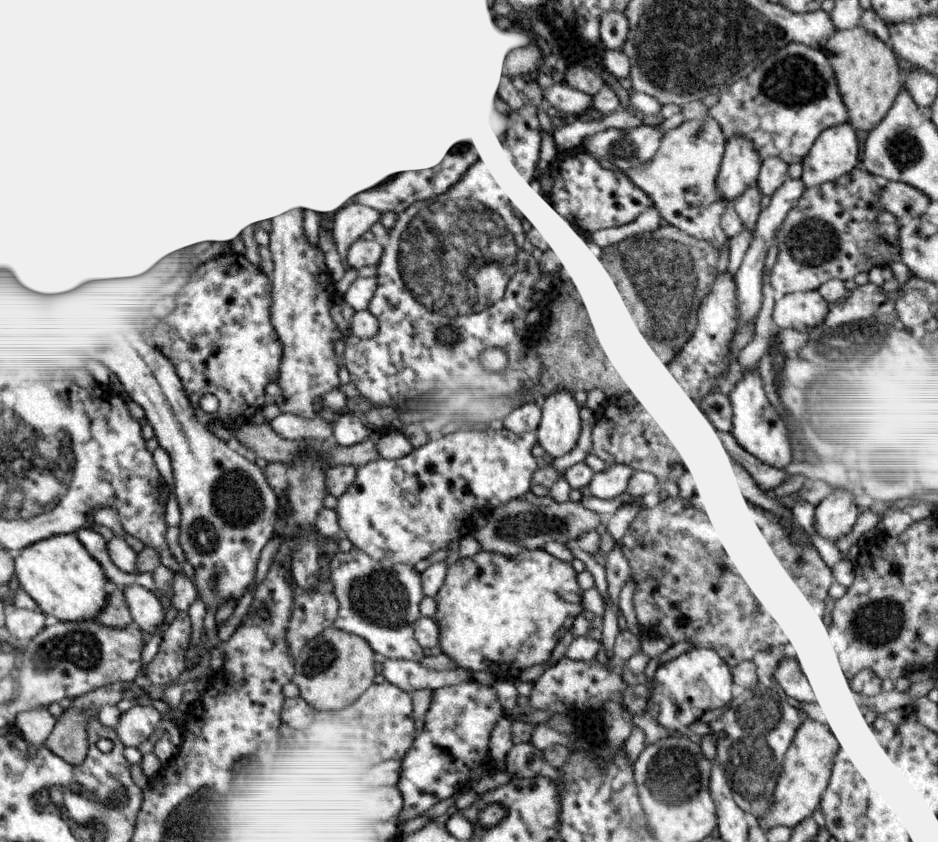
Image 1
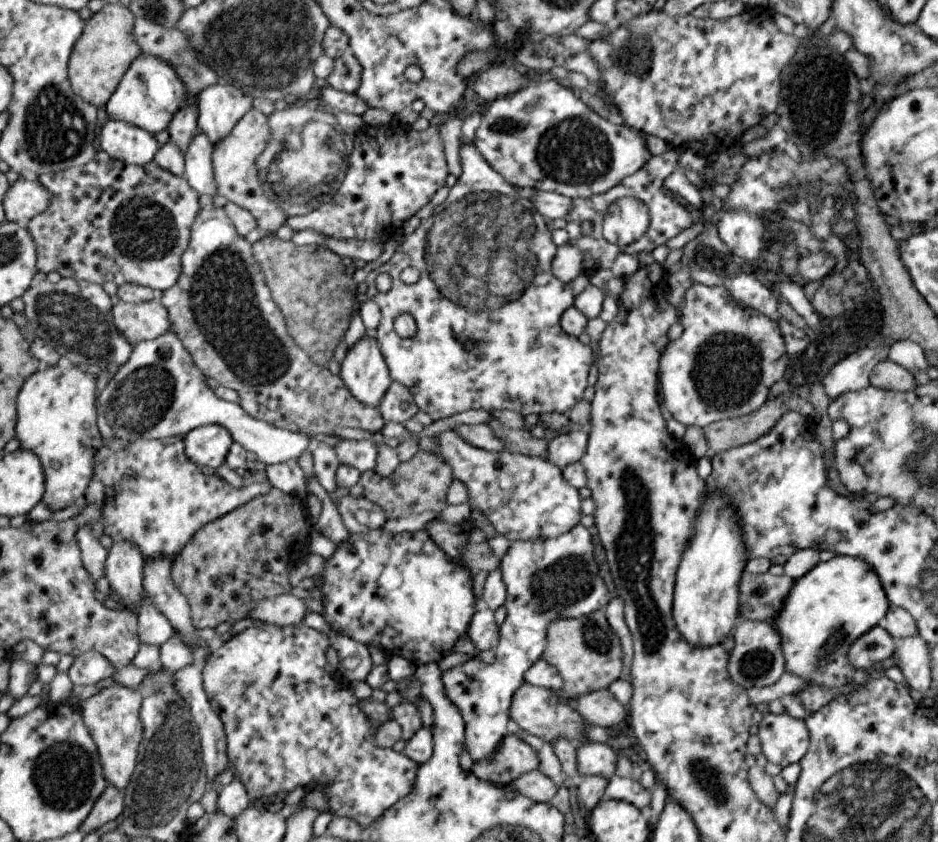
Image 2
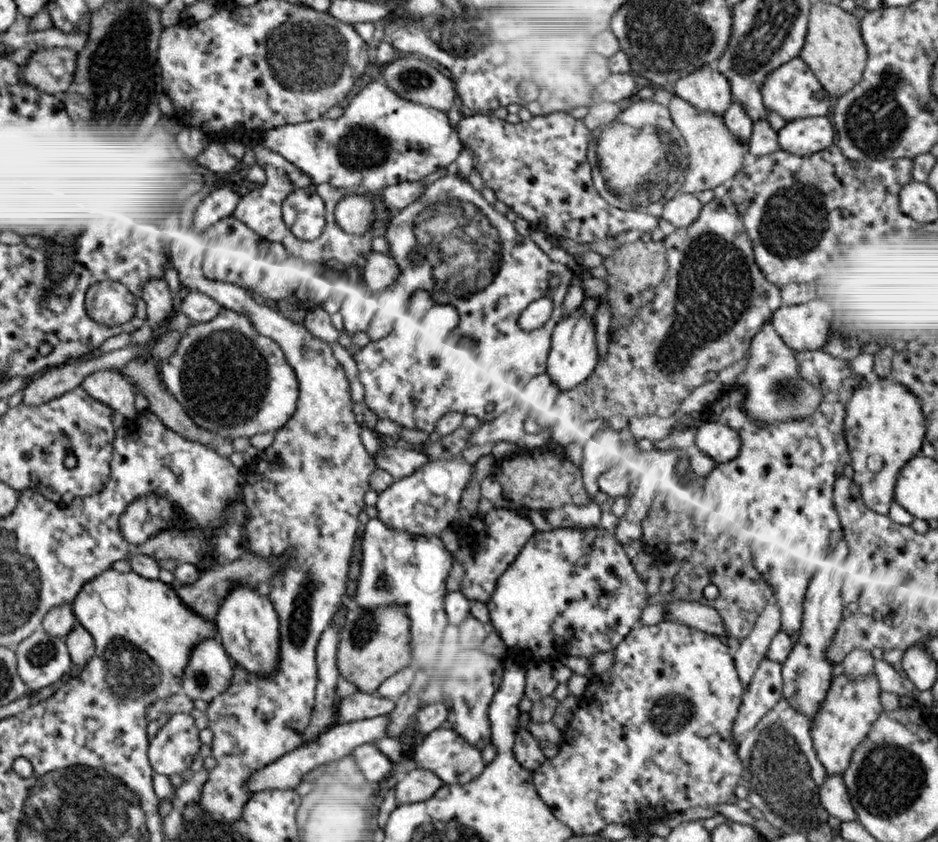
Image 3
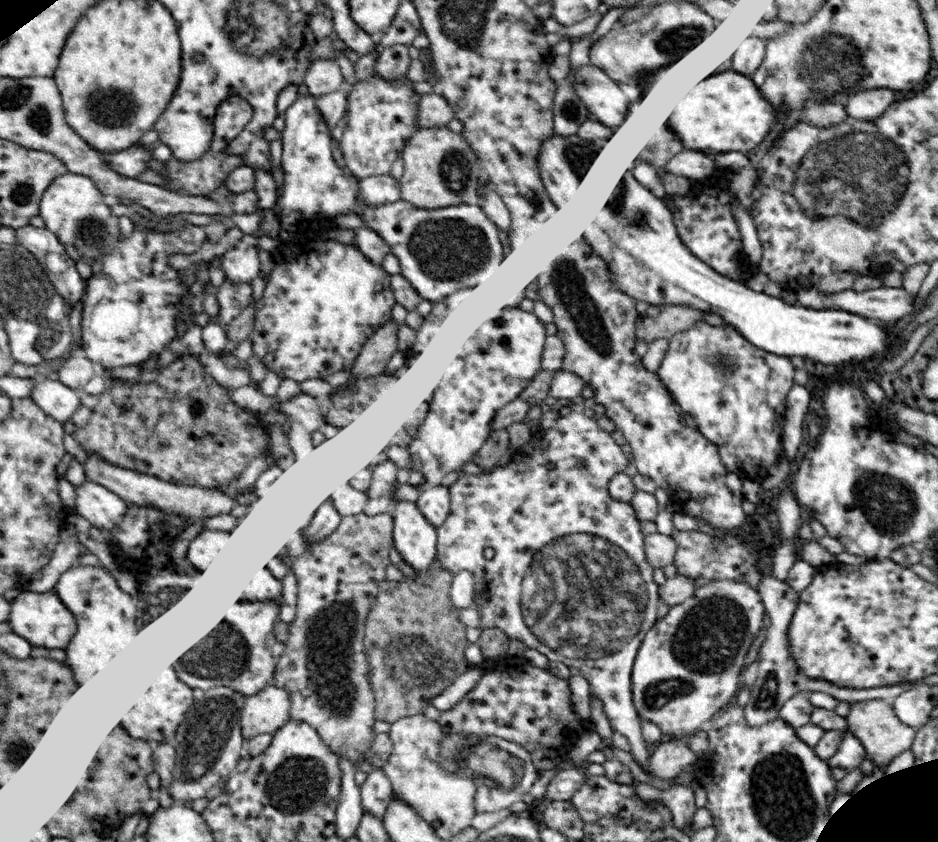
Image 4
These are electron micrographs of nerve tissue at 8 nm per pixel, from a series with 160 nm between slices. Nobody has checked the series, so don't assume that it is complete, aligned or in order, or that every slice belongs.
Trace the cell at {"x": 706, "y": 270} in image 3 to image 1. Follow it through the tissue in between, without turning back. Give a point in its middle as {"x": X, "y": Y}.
{"x": 630, "y": 430}

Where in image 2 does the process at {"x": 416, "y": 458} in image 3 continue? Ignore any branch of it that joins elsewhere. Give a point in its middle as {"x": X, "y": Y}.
{"x": 567, "y": 448}

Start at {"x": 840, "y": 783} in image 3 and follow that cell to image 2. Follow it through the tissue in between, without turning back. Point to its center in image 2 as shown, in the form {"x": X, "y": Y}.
{"x": 109, "y": 805}

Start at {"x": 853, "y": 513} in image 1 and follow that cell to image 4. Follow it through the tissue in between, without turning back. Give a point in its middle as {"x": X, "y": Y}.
{"x": 102, "y": 509}

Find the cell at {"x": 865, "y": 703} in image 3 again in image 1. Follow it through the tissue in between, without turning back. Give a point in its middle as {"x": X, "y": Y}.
{"x": 807, "y": 768}

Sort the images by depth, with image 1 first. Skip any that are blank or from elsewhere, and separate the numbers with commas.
1, 4, 2, 3

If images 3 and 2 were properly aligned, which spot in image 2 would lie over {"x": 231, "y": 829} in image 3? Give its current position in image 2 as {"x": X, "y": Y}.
{"x": 713, "y": 826}

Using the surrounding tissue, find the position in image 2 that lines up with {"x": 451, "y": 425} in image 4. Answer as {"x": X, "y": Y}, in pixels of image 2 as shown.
{"x": 464, "y": 464}

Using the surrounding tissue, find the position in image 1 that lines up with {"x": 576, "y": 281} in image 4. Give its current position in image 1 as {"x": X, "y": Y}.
{"x": 296, "y": 527}

